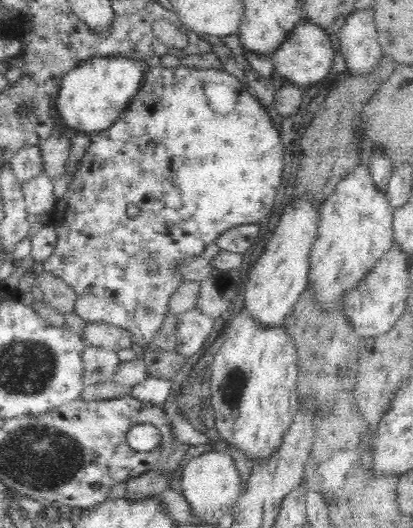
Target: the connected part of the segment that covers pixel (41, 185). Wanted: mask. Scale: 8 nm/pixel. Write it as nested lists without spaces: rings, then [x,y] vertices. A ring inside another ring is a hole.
[[[42,173],[30,178],[22,184],[26,211],[32,215],[50,213],[57,204],[54,194],[54,179]]]

